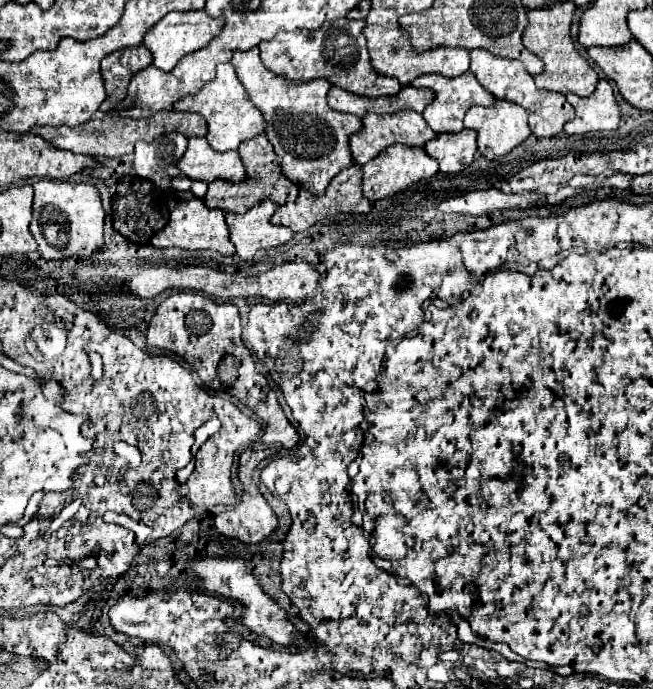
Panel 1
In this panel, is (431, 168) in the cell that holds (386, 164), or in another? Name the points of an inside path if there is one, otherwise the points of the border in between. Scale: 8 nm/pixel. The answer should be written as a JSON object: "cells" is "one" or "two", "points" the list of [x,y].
{"cells":"one","points":[[420,165]]}

